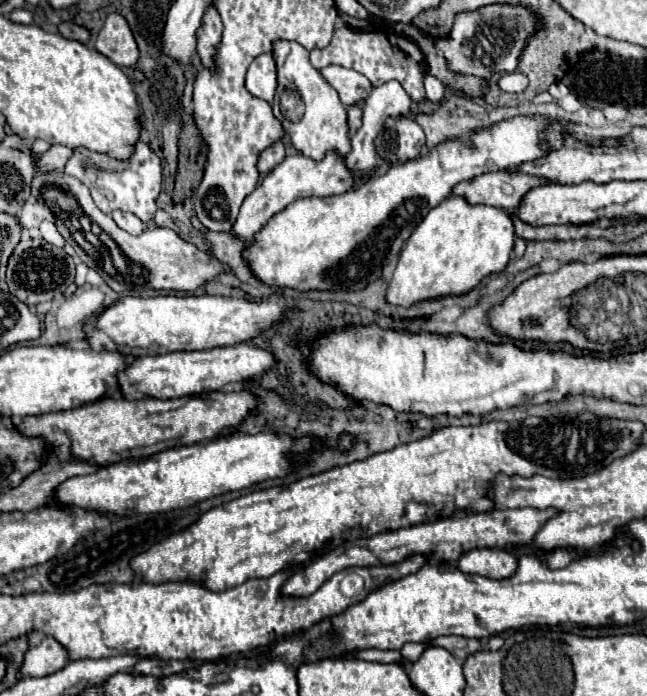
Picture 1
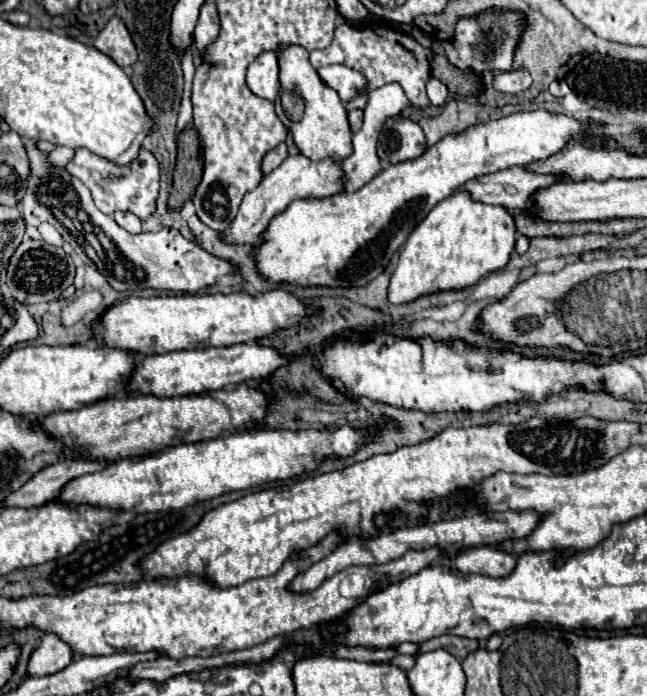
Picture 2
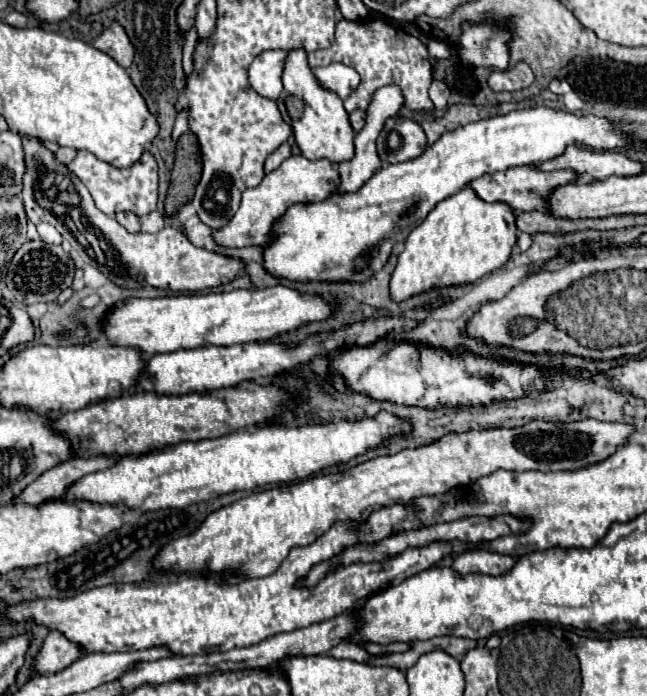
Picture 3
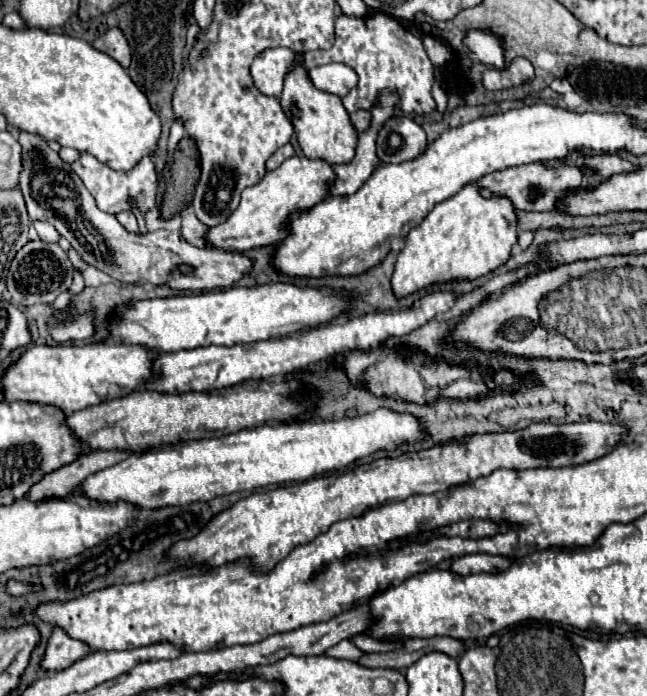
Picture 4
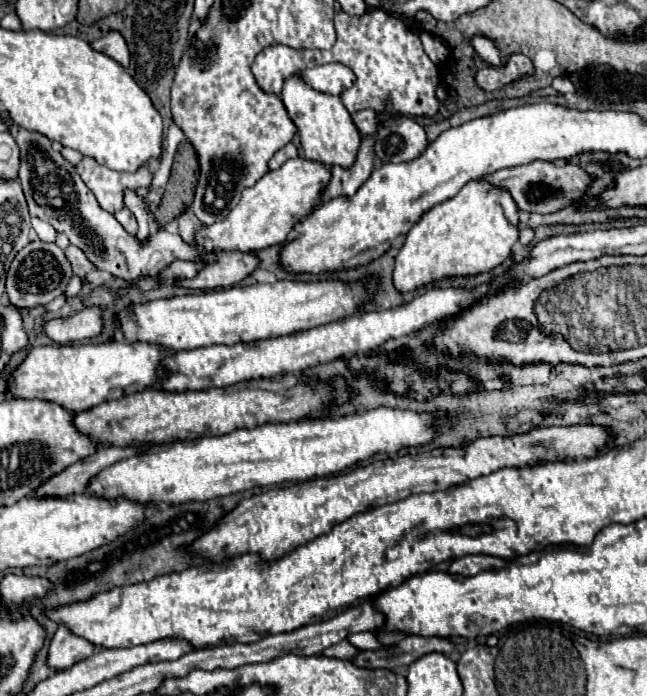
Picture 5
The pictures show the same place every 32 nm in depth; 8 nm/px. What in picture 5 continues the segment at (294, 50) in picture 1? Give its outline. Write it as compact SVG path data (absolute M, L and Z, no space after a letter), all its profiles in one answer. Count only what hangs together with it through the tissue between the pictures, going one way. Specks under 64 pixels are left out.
M296 74L290 76L284 82L282 90L282 102L292 118L292 122L298 126L304 158L316 160L324 166L340 166L340 168L350 168L356 160L356 154L360 150L360 140L362 134L354 126L350 112L344 108L340 96L330 96L324 92L318 92L304 84Z

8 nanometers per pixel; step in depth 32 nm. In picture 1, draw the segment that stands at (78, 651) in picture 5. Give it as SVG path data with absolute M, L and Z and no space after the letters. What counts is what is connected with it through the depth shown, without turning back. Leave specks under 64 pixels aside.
M44 636L40 646L34 646L28 650L22 670L22 676L48 676L58 670L62 670L68 664L68 652L64 652L64 646L52 638Z

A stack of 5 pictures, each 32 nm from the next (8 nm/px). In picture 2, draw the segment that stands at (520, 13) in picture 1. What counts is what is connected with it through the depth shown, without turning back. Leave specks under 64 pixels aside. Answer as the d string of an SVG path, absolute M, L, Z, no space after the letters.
M488 10L476 18L462 18L456 24L454 42L442 42L444 52L448 60L464 72L474 72L474 74L480 74L484 70L506 72L512 68L512 58L508 52L516 50L522 32L522 22L524 22L522 14L500 12L500 10Z

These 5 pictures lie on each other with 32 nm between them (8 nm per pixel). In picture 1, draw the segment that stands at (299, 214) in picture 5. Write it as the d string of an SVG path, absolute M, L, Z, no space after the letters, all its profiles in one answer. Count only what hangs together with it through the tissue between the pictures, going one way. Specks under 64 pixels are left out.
M328 152L328 156L320 162L314 162L312 158L306 158L302 154L296 156L286 156L286 160L276 166L264 180L262 184L244 198L238 218L232 224L230 234L238 240L252 242L256 232L278 212L282 212L288 204L292 204L298 198L308 198L308 196L334 196L334 194L344 194L352 188L354 178L350 170L344 164L344 158L340 158L336 152Z

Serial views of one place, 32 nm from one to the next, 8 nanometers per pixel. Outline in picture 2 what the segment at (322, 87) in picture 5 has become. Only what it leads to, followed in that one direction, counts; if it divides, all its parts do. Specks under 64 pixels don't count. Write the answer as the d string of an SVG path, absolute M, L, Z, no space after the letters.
M330 64L330 66L318 68L316 72L328 88L338 92L342 102L348 102L350 98L354 98L366 84L366 80L360 72L356 72L348 66L342 66L342 64Z

